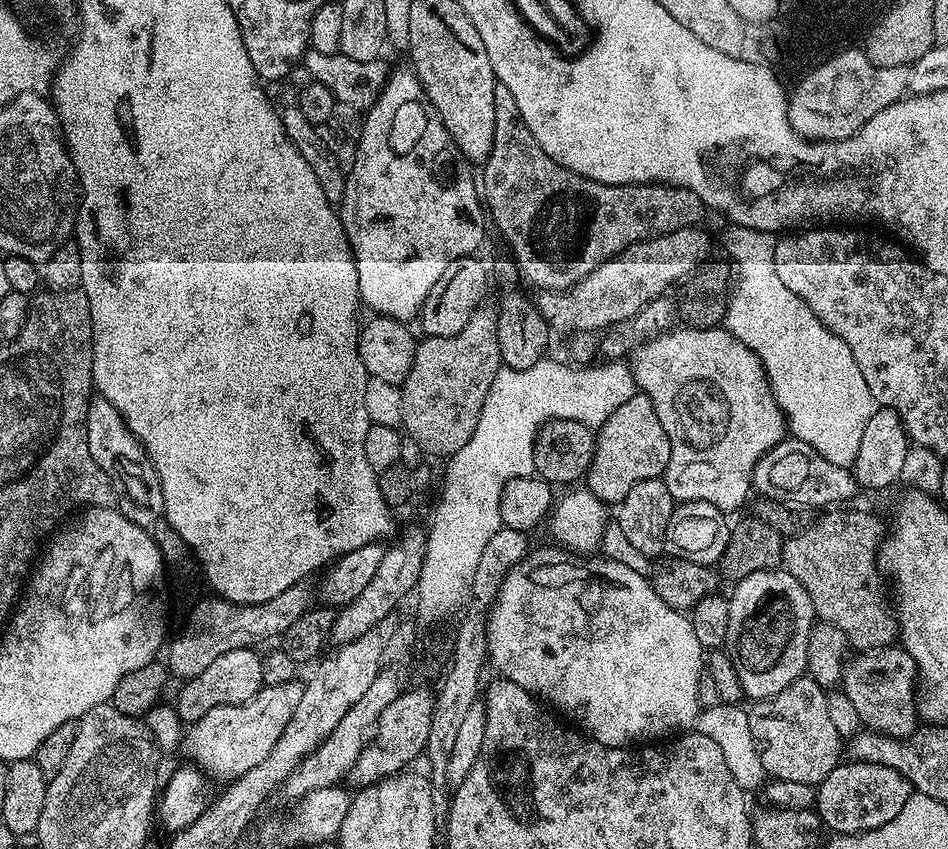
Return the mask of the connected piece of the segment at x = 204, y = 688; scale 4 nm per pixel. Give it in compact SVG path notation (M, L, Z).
M255 647L239 648L238 650L226 650L219 658L214 658L202 674L183 681L179 686L180 693L176 696L174 707L176 715L184 722L195 722L202 719L214 706L226 706L227 704L244 704L254 694L258 694L265 687L262 678L262 656Z

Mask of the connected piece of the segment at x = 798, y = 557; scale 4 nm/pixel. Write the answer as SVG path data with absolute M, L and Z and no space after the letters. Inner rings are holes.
M840 510L825 511L828 512L825 516L817 515L801 532L785 539L783 571L789 572L800 583L802 590L806 590L813 613L820 620L830 622L830 626L838 626L838 630L846 634L853 649L871 650L895 645L898 640L898 625L886 595L885 581L878 571L880 546L886 535L885 521L883 524L878 517L871 516L868 512L836 511Z

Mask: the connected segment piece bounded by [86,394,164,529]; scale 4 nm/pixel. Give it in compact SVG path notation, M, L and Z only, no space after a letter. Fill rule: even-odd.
M93 395L88 404L86 442L90 446L94 462L98 462L98 466L114 486L118 511L140 528L151 529L152 524L161 523L164 514L162 482L158 482L158 474L150 462L148 451L128 429L120 411L105 396Z

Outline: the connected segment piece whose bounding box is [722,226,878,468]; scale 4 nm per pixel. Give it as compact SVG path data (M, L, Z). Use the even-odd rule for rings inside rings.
M732 226L729 227L729 229L729 232L724 236L724 246L730 255L737 256L737 268L734 268L735 283L733 283L730 288L728 308L724 312L724 319L722 321L723 327L728 329L731 336L738 338L738 342L750 346L750 350L754 350L754 354L762 362L764 372L768 376L768 385L772 387L776 405L778 405L780 411L783 412L786 417L786 424L790 429L791 435L797 440L814 446L814 450L818 454L822 454L822 458L826 458L826 462L834 462L843 468L855 465L858 448L862 446L862 430L866 430L866 422L870 422L872 413L876 411L878 405L870 394L870 386L866 386L866 378L862 378L862 370L858 370L858 362L854 362L854 354L850 354L850 346L846 346L846 342L842 342L842 338L838 338L838 334L834 334L827 328L826 325L816 317L814 310L810 310L810 306L806 306L806 302L802 302L802 298L798 298L798 294L794 294L794 290L788 289L788 287L779 280L778 274L774 270L774 246L776 245L777 237L773 235L773 233L739 226Z

